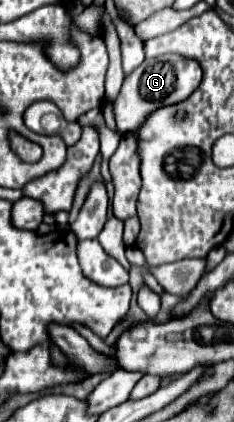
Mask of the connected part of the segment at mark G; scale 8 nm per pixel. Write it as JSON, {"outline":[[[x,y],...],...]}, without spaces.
{"outline":[[[166,53],[166,55],[154,57],[154,59],[144,59],[142,65],[138,65],[130,75],[126,75],[122,91],[112,103],[116,129],[122,135],[134,133],[142,125],[142,119],[146,119],[146,115],[150,115],[150,111],[154,111],[162,105],[174,105],[174,103],[190,97],[196,91],[196,87],[200,85],[200,81],[202,81],[202,69],[194,59],[186,59],[176,53]]]}

